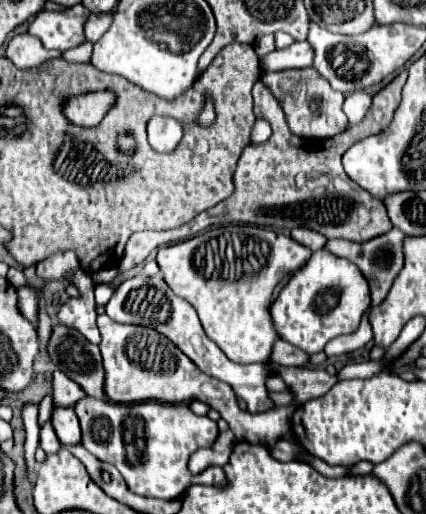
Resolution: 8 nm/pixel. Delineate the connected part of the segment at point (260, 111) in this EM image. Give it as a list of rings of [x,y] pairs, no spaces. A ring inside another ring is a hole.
[[[401,71],[387,87],[383,87],[373,97],[373,105],[361,123],[349,125],[343,133],[323,141],[313,141],[313,139],[305,141],[301,137],[295,137],[287,127],[287,119],[279,101],[269,93],[267,87],[263,87],[263,81],[257,81],[253,85],[255,115],[271,123],[273,135],[261,145],[247,145],[247,149],[243,149],[241,159],[237,163],[237,171],[233,175],[235,193],[229,199],[221,201],[219,205],[199,213],[195,219],[191,219],[179,229],[151,231],[153,237],[149,237],[149,231],[133,233],[127,241],[125,257],[119,265],[119,273],[125,273],[141,265],[147,259],[147,255],[159,245],[191,239],[211,225],[251,223],[259,227],[267,225],[273,229],[305,227],[305,229],[323,233],[327,239],[351,239],[357,243],[369,241],[373,237],[379,237],[391,231],[393,225],[387,217],[385,205],[379,199],[371,197],[369,193],[365,193],[365,189],[355,185],[345,173],[341,173],[341,157],[353,143],[383,131],[391,123],[393,113],[401,103],[401,89],[405,85],[405,79],[407,79],[407,71]],[[335,179],[339,179],[339,187]]]

